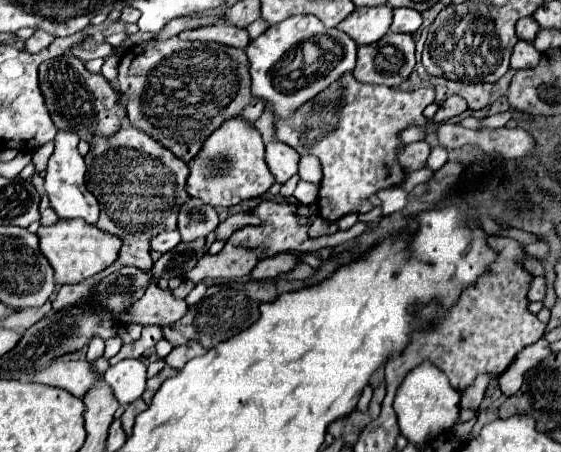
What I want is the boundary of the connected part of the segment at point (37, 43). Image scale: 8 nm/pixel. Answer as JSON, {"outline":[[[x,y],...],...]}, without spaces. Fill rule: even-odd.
{"outline":[[[36,30],[36,34],[26,40],[26,50],[28,50],[28,52],[40,52],[40,50],[44,50],[52,40],[54,40],[52,34],[46,34],[46,32],[42,32],[42,30]]]}

